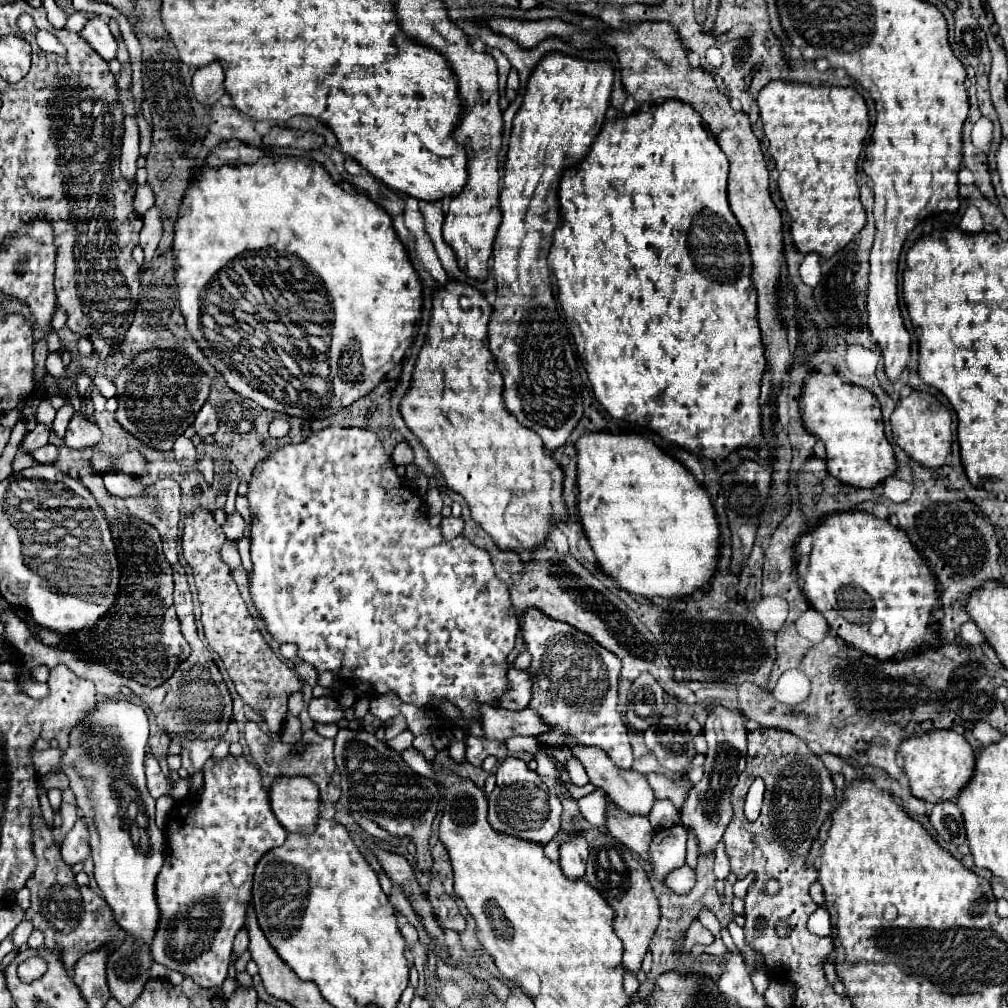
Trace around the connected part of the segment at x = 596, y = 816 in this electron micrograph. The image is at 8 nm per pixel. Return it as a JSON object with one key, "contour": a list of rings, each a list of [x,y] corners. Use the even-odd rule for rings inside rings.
{"contour":[[[595,789],[593,793],[589,793],[587,797],[581,797],[577,801],[581,815],[593,825],[593,827],[605,827],[607,825],[607,805],[611,803],[611,799],[607,795],[601,793],[601,789]]]}

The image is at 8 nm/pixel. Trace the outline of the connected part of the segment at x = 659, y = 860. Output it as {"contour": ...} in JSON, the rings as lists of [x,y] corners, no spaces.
{"contour":[[[675,825],[671,829],[657,829],[653,833],[649,845],[649,857],[653,877],[659,883],[663,883],[671,871],[685,865],[685,841],[687,831],[683,829],[683,825]]]}

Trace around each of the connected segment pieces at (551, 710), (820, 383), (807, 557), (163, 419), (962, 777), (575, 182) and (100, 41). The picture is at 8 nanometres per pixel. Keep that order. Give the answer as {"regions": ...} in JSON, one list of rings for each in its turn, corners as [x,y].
{"regions":[[[[525,609],[521,623],[521,637],[531,653],[527,671],[533,681],[533,695],[529,707],[549,725],[547,733],[539,733],[535,741],[555,749],[563,747],[565,739],[573,739],[581,745],[603,749],[617,765],[629,769],[633,763],[633,747],[623,715],[619,713],[619,657],[601,647],[587,633],[563,621],[555,621],[545,613],[539,613],[539,609]]],[[[809,371],[803,381],[799,411],[805,429],[825,443],[827,471],[841,483],[853,487],[873,487],[897,469],[893,447],[883,433],[879,401],[867,389],[841,383],[837,373],[823,375],[819,371]]],[[[867,511],[833,513],[819,525],[809,527],[797,541],[795,549],[797,575],[803,583],[803,593],[845,643],[883,661],[907,655],[909,651],[921,647],[923,641],[933,645],[935,637],[927,633],[931,611],[939,607],[935,577],[925,559],[919,557],[917,549],[909,543],[903,529],[893,527],[887,519],[877,519]]],[[[153,349],[141,353],[129,367],[121,369],[115,387],[119,397],[119,409],[115,413],[117,421],[143,443],[169,451],[175,439],[195,421],[197,411],[209,395],[211,379],[203,375],[189,357]]],[[[931,729],[921,735],[905,737],[899,753],[903,755],[903,771],[909,779],[911,793],[929,803],[955,799],[967,785],[967,777],[971,777],[975,763],[975,751],[967,739],[953,729]]],[[[669,99],[661,105],[655,105],[653,111],[639,111],[607,121],[581,163],[569,167],[563,173],[559,185],[561,225],[553,235],[549,267],[555,273],[559,303],[569,331],[575,339],[581,363],[589,375],[593,393],[611,417],[649,427],[669,443],[675,443],[695,455],[705,455],[709,459],[727,457],[739,447],[757,447],[759,451],[763,451],[763,457],[767,457],[767,451],[763,449],[765,443],[761,441],[759,389],[765,371],[765,357],[761,331],[757,325],[757,297],[755,291],[751,295],[751,257],[747,241],[727,201],[727,177],[729,161],[725,153],[719,149],[715,137],[703,125],[699,113],[687,103]]],[[[93,17],[87,21],[87,25],[79,33],[105,61],[115,59],[117,53],[117,43],[115,37],[109,31],[109,25],[103,23],[99,17]]]]}

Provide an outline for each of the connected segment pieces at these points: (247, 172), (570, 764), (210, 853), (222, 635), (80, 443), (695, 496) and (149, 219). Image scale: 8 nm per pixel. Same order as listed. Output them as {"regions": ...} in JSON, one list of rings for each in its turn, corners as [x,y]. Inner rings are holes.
{"regions":[[[[261,157],[255,163],[205,167],[195,185],[191,185],[187,195],[183,197],[175,223],[173,255],[179,305],[187,321],[189,333],[195,341],[199,341],[199,347],[203,349],[209,363],[225,377],[227,385],[233,391],[257,401],[263,409],[279,411],[273,379],[275,361],[271,357],[259,359],[257,355],[243,355],[239,349],[211,349],[211,341],[201,333],[199,321],[201,293],[205,285],[211,283],[211,277],[219,269],[223,269],[229,259],[245,251],[259,251],[259,265],[269,265],[259,267],[259,281],[263,279],[261,283],[265,283],[275,299],[277,295],[283,295],[283,291],[315,291],[329,299],[329,307],[333,313],[331,337],[347,337],[347,343],[335,339],[327,351],[327,361],[331,369],[331,397],[327,401],[329,413],[365,397],[381,379],[385,379],[387,371],[393,369],[411,347],[415,337],[415,323],[421,319],[421,283],[405,253],[405,247],[395,235],[391,217],[379,205],[375,205],[367,195],[343,191],[337,183],[333,183],[331,175],[321,163],[303,157],[281,157],[277,161],[271,157]],[[347,353],[357,353],[355,357],[361,363],[361,375],[357,371],[351,371],[353,367],[347,365],[351,363],[351,355]]],[[[577,759],[565,761],[565,769],[569,771],[571,783],[573,783],[573,785],[581,787],[581,785],[587,785],[587,783],[589,783],[589,777],[587,777],[587,773],[585,773],[585,767],[583,767]]],[[[227,757],[225,761],[221,763],[213,763],[211,759],[205,763],[205,769],[203,769],[203,775],[205,775],[205,785],[203,785],[203,795],[193,801],[193,799],[183,799],[179,801],[171,815],[169,815],[169,823],[167,823],[167,857],[165,857],[165,863],[163,863],[163,869],[157,877],[157,883],[155,883],[155,893],[157,893],[157,903],[159,903],[159,909],[161,909],[161,921],[159,921],[159,927],[157,927],[157,935],[155,939],[151,941],[151,953],[153,953],[153,959],[161,965],[165,965],[167,969],[171,971],[179,971],[187,977],[191,977],[199,987],[217,987],[217,985],[223,985],[223,981],[227,979],[227,967],[229,967],[229,955],[231,955],[231,949],[233,949],[233,939],[235,939],[235,933],[243,927],[243,917],[245,917],[245,909],[251,901],[251,883],[253,883],[253,869],[257,865],[257,861],[263,857],[263,853],[267,853],[269,849],[273,847],[279,847],[283,845],[285,837],[287,837],[287,831],[277,823],[277,819],[273,817],[273,811],[269,807],[269,795],[267,795],[267,787],[261,785],[261,777],[259,777],[259,771],[247,763],[243,757]]],[[[195,507],[185,521],[181,541],[183,541],[183,555],[195,575],[195,585],[201,603],[201,621],[207,643],[223,659],[225,669],[233,679],[241,699],[263,717],[271,733],[279,733],[281,723],[285,721],[287,715],[287,697],[299,691],[301,683],[291,673],[287,663],[271,649],[271,645],[265,641],[263,633],[255,625],[253,617],[249,615],[247,605],[237,589],[237,583],[231,579],[231,569],[223,563],[219,555],[223,543],[227,541],[223,529],[215,523],[211,511]],[[227,631],[233,633],[227,637]]],[[[73,413],[69,427],[65,431],[65,445],[73,447],[73,449],[81,449],[81,447],[91,447],[97,445],[101,439],[101,429],[91,423],[83,413]]],[[[627,431],[627,433],[585,433],[577,443],[577,507],[579,507],[579,517],[583,523],[583,531],[589,539],[589,545],[597,557],[599,567],[611,575],[615,579],[615,583],[629,591],[629,593],[637,593],[643,595],[647,599],[653,597],[663,597],[663,599],[677,599],[677,597],[685,597],[691,595],[695,589],[703,587],[705,581],[709,581],[715,573],[717,567],[717,545],[719,545],[719,525],[715,519],[715,511],[711,505],[711,499],[707,495],[707,491],[695,481],[695,477],[677,461],[673,459],[669,453],[665,453],[663,449],[659,449],[651,439],[635,433],[635,431]]],[[[151,207],[145,215],[143,215],[143,229],[139,233],[139,247],[143,249],[145,253],[145,263],[151,261],[155,249],[157,249],[157,243],[161,239],[161,217],[159,217],[159,211],[157,207]]]]}

